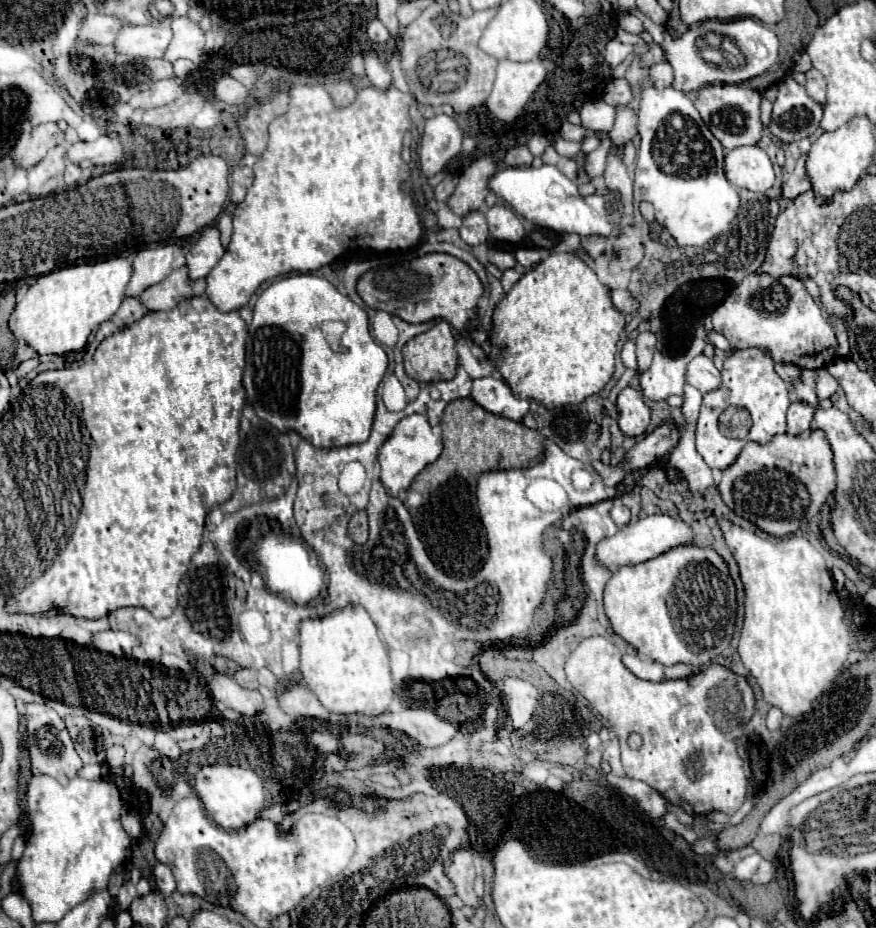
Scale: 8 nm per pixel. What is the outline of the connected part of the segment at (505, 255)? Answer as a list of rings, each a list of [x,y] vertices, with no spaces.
[[[488,249],[488,261],[494,263],[500,271],[506,271],[510,267],[516,267],[516,257],[508,251],[500,251],[500,249]]]

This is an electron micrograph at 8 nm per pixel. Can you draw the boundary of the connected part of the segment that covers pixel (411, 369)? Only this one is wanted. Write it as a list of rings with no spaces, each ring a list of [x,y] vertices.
[[[440,321],[430,331],[410,339],[402,349],[402,355],[408,377],[420,383],[452,379],[456,373],[456,341],[446,321]]]

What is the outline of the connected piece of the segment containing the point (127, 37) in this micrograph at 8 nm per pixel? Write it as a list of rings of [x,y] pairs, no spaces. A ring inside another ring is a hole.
[[[130,25],[120,31],[114,47],[118,53],[152,59],[164,57],[170,41],[172,29],[168,25]]]

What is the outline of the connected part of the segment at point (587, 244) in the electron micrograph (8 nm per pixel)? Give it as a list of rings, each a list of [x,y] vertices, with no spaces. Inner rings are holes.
[[[584,237],[582,239],[582,247],[592,255],[592,257],[600,257],[606,249],[606,239],[604,237]]]

